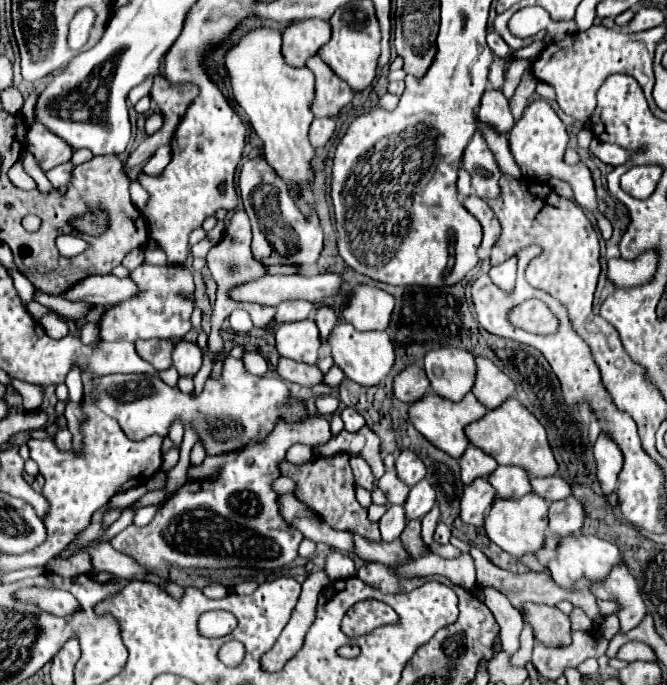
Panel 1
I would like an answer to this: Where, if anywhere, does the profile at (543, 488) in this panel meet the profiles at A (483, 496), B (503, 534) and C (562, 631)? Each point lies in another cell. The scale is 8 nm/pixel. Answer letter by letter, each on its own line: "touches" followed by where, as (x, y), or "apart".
A: apart
B: touches (541, 496)
C: apart

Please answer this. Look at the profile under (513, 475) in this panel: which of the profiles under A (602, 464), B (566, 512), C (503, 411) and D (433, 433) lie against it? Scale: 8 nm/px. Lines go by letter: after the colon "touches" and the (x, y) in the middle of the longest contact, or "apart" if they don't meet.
A: apart
B: apart
C: touches (518, 466)
D: apart

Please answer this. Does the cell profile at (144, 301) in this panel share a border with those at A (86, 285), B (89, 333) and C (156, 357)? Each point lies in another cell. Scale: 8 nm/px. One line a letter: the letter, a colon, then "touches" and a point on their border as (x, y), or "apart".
A: touches (133, 296)
B: touches (99, 331)
C: touches (154, 338)

